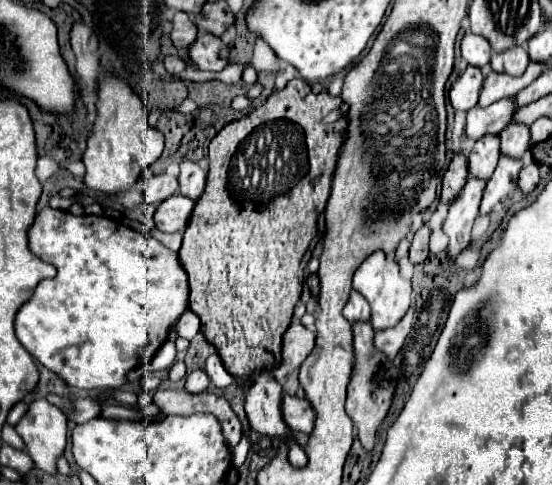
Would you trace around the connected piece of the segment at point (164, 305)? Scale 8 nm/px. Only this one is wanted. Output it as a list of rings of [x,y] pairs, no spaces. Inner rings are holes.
[[[44,207],[36,215],[36,219],[28,231],[28,247],[38,259],[56,265],[58,275],[54,279],[42,279],[38,283],[34,295],[18,309],[16,337],[28,349],[28,353],[32,357],[36,357],[44,367],[48,367],[56,375],[60,375],[68,385],[74,385],[78,389],[116,389],[116,387],[120,387],[126,381],[126,373],[138,365],[138,355],[146,351],[146,359],[152,359],[152,355],[158,351],[158,347],[168,339],[168,333],[170,333],[172,325],[176,323],[176,319],[188,309],[188,275],[186,275],[186,271],[182,271],[176,253],[170,251],[168,247],[164,247],[158,239],[144,235],[136,229],[130,229],[110,217],[104,217],[104,215],[80,215],[78,217],[78,215],[72,215],[70,211]]]

